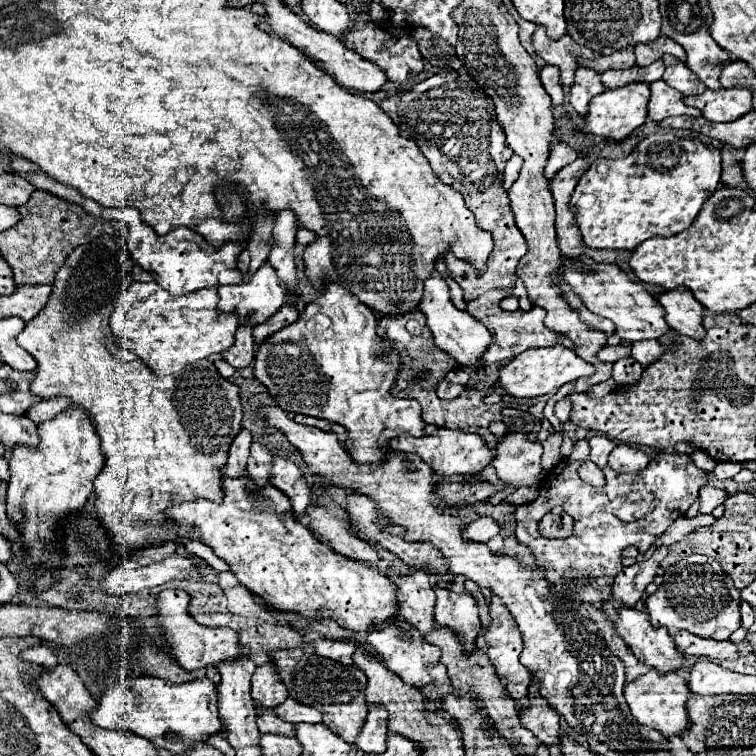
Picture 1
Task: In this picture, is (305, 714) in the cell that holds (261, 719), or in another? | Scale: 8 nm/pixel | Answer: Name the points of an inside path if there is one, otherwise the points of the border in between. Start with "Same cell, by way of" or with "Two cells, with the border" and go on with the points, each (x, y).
Two cells, with the border (273, 710), (274, 714), (278, 716), (278, 718), (281, 718), (282, 720), (285, 720), (286, 722), (295, 725)

